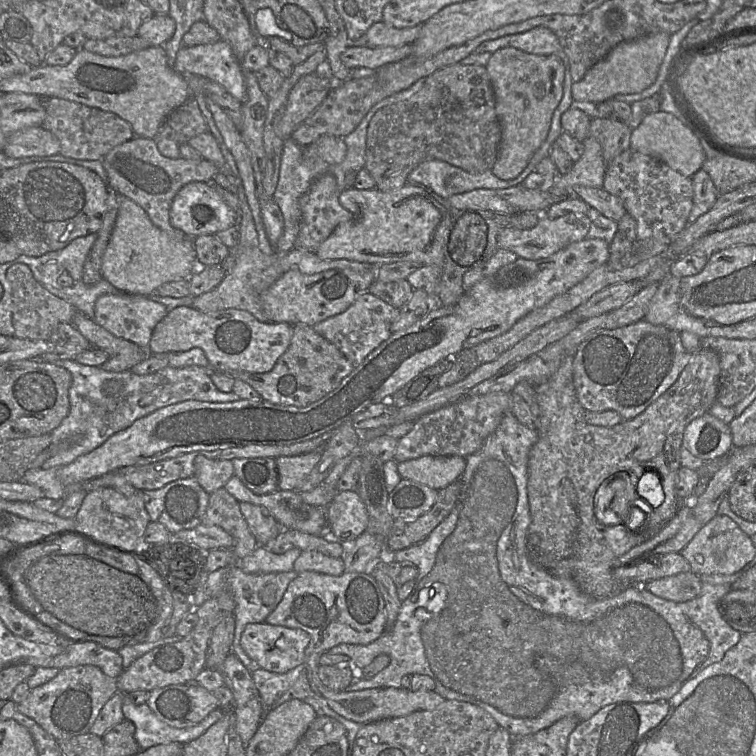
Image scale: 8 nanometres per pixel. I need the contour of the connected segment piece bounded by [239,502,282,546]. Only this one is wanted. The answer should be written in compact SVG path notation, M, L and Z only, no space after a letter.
M240 502L239 507L260 546L268 546L282 531L281 525L266 508L247 502Z

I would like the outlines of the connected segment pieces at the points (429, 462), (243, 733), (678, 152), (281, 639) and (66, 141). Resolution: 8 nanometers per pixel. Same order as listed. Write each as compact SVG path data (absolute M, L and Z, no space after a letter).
M422 456L397 463L402 479L421 483L437 491L458 481L465 467L466 460L461 456Z
M232 653L226 657L219 671L225 686L233 694L236 730L243 744L247 746L265 716L265 707L255 686L252 672Z
M660 110L647 115L632 130L630 142L633 150L664 162L688 177L692 177L702 168L706 160L705 151L696 133L670 112Z
M266 622L247 624L240 638L240 645L253 663L264 670L286 673L304 663L305 649L310 635L298 628L270 625Z
M43 97L46 115L42 127L60 142L63 156L78 160L102 160L114 147L132 139L135 135L130 124L112 112L55 97Z

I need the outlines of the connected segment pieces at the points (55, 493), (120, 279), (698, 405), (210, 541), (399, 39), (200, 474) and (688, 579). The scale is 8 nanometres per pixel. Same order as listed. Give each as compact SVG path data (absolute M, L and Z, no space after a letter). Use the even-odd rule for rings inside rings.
M594 238L573 242L555 254L540 260L518 259L483 277L467 289L459 301L448 307L433 306L427 315L412 326L393 333L379 347L366 356L364 361L345 377L339 386L320 400L306 407L276 405L262 398L239 399L233 402L206 402L186 400L137 419L130 427L115 433L101 446L90 453L79 456L72 463L49 469L30 468L22 481L39 487L44 497L60 499L66 496L72 486L81 486L86 481L129 466L142 466L197 451L214 451L224 448L248 445L289 446L311 440L323 434L330 434L369 406L387 402L393 394L429 367L445 359L451 359L464 349L472 348L484 341L504 334L522 317L545 306L556 296L568 291L585 279L597 267L607 264L610 244Z
M119 195L117 217L102 258L102 277L124 294L155 294L162 284L189 279L195 272L197 260L193 239L172 238L152 223L141 206L124 195Z
M700 348L692 355L678 380L643 413L613 427L604 427L590 425L585 420L586 410L579 403L574 386L574 357L570 355L564 358L547 382L534 385L541 416L537 428L538 440L528 455L527 497L531 521L526 547L530 558L537 566L554 576L573 579L582 592L601 599L611 597L630 586L619 583L612 575L617 559L660 531L674 517L681 504L687 502L679 500L676 494L678 473L682 466L680 452L683 447L683 435L686 427L694 419L709 412L717 401L720 360L713 350ZM646 472L658 475L664 493L663 502L658 507L651 507L650 520L649 513L641 512L641 502L646 502L636 492L638 480ZM616 473L624 473L623 478L628 483L628 491L616 494L624 494L633 504L619 515L608 506L608 503L604 503L598 520L595 513L596 492L608 477Z
M199 524L193 529L181 530L172 535L175 540L185 541L204 551L213 549L232 549L233 538L221 527L216 525Z
M383 21L374 23L359 39L351 45L358 47L400 47L413 44L418 38L421 25L408 28L395 28Z
M198 456L194 460L194 478L210 495L221 489L234 475L234 466L230 460L212 460Z
M690 571L649 581L644 588L657 597L680 603L692 600L700 594L702 580Z

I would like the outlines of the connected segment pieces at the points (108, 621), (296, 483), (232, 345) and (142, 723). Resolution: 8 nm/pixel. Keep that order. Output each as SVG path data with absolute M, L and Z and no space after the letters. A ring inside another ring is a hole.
M85 554L45 556L27 569L25 581L44 610L90 635L134 636L157 616L155 598L138 575L122 572Z
M321 451L276 458L277 485L283 491L298 491L321 458Z
M191 306L168 310L153 330L149 348L151 353L182 352L200 348L210 364L219 370L242 370L250 373L269 372L288 349L293 325L261 322L245 310L228 308L215 312L201 312Z
M125 698L122 711L124 718L135 726L135 739L141 750L173 742L184 745L200 737L224 715L224 710L217 708L195 726L175 728L159 720L147 703L135 705Z

